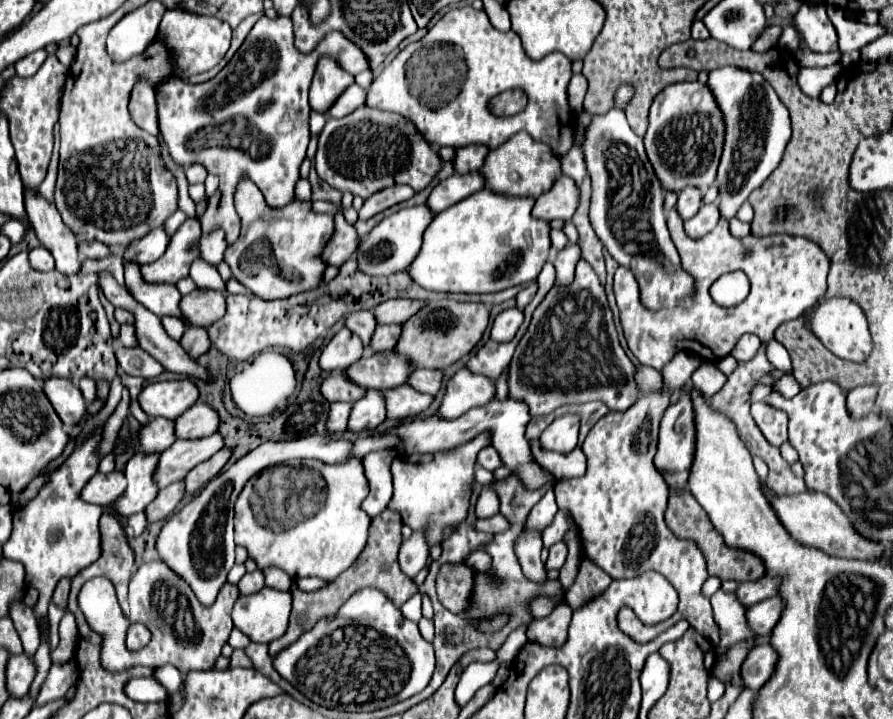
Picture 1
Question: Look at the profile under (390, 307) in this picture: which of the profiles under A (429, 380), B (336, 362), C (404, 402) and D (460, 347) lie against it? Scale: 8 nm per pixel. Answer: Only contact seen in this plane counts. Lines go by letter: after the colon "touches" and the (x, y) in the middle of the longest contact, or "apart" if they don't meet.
A: apart
B: apart
C: apart
D: touches (414, 314)

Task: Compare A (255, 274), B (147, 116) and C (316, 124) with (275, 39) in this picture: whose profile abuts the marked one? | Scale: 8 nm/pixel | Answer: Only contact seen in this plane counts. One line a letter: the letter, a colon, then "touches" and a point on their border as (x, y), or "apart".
A: touches (263, 198)
B: touches (156, 114)
C: touches (308, 123)

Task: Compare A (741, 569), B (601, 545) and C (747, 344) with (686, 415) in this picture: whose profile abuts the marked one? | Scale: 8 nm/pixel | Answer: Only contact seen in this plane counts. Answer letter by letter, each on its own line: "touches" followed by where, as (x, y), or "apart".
A: touches (678, 490)
B: touches (656, 449)
C: apart

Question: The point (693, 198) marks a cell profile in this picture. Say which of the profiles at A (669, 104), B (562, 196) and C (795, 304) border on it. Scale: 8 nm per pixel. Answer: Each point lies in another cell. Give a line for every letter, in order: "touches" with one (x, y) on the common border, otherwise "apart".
A: touches (692, 186)
B: apart
C: touches (678, 213)

